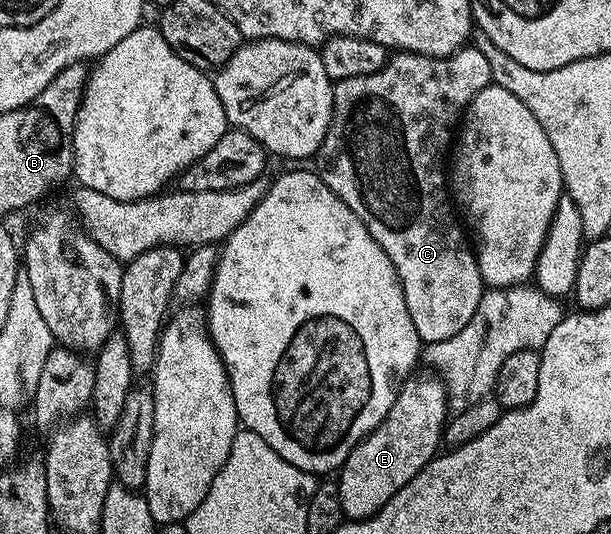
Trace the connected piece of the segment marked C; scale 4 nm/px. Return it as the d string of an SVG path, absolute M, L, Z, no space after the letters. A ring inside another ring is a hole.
M463 47L447 57L395 52L380 71L366 77L346 77L334 85L334 114L316 154L319 179L356 211L360 223L368 227L368 235L392 259L404 291L404 303L408 303L408 315L412 315L412 327L416 327L422 343L447 341L464 331L472 315L476 315L484 292L475 250L468 237L466 242L450 210L446 164L460 118L480 91L480 83L490 82L492 67L488 67L488 59L479 49L473 47ZM358 181L366 205L358 202Z

